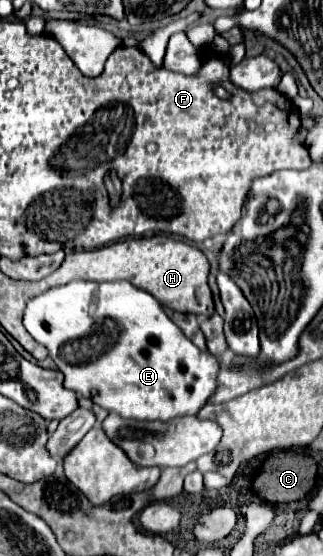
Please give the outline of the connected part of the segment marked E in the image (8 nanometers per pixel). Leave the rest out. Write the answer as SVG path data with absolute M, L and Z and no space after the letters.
M71 281L53 287L27 303L23 325L37 343L47 347L49 357L65 375L63 385L67 389L81 393L107 411L119 413L123 419L169 421L183 415L197 415L215 395L219 361L209 351L195 347L165 315L161 303L129 281Z

